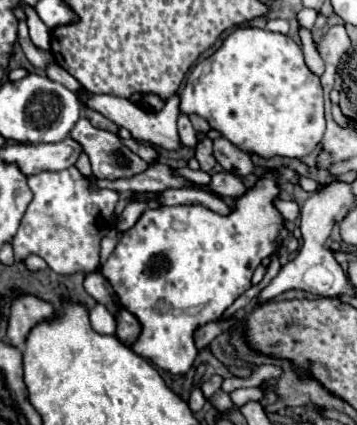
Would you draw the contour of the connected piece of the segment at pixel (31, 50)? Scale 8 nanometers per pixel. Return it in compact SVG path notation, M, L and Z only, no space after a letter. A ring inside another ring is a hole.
M25 22L19 24L19 44L21 44L21 48L23 48L27 60L29 60L35 68L45 70L47 64L53 62L53 56L51 56L49 50L41 50L41 48L37 48L37 46L31 42L29 32L27 32L27 24L25 24Z

